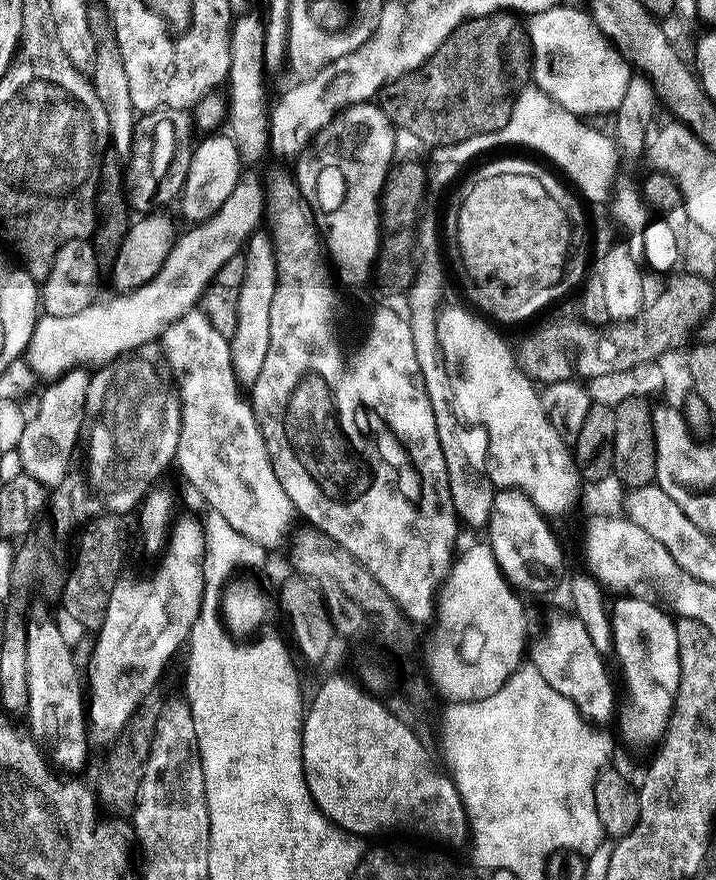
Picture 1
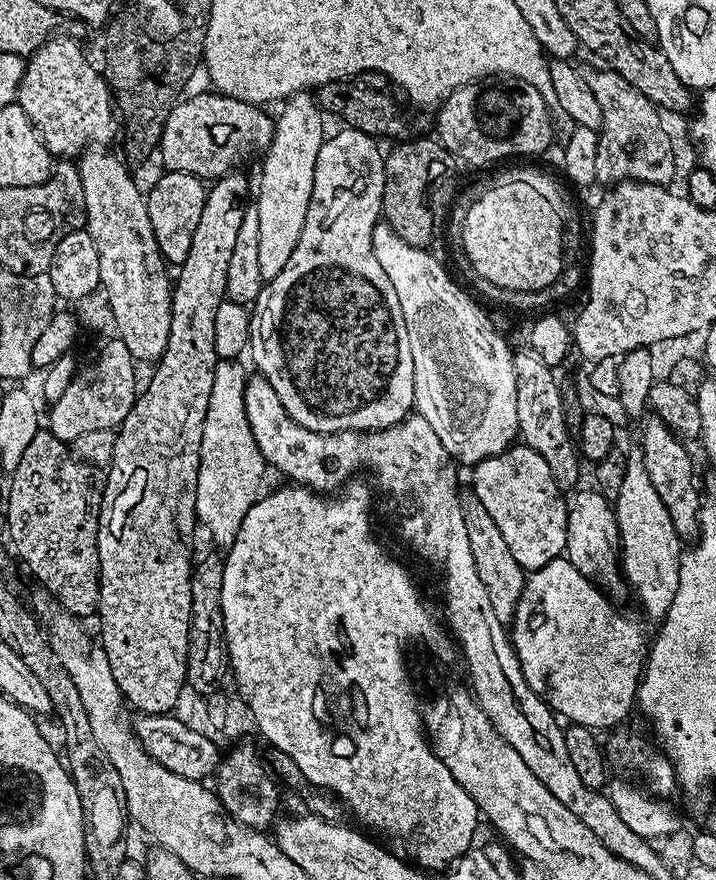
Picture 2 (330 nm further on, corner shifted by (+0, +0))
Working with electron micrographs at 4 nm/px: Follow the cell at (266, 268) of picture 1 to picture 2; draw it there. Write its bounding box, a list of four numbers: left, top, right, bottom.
[254,91,326,281]

